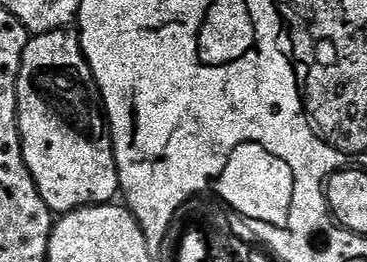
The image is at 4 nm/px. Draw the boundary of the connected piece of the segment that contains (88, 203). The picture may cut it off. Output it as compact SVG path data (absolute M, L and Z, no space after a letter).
M56 28L54 32L36 33L23 50L23 62L17 83L17 129L27 170L47 206L55 214L74 212L118 199L119 170L113 153L113 137L105 114L93 71L81 49L76 31Z

